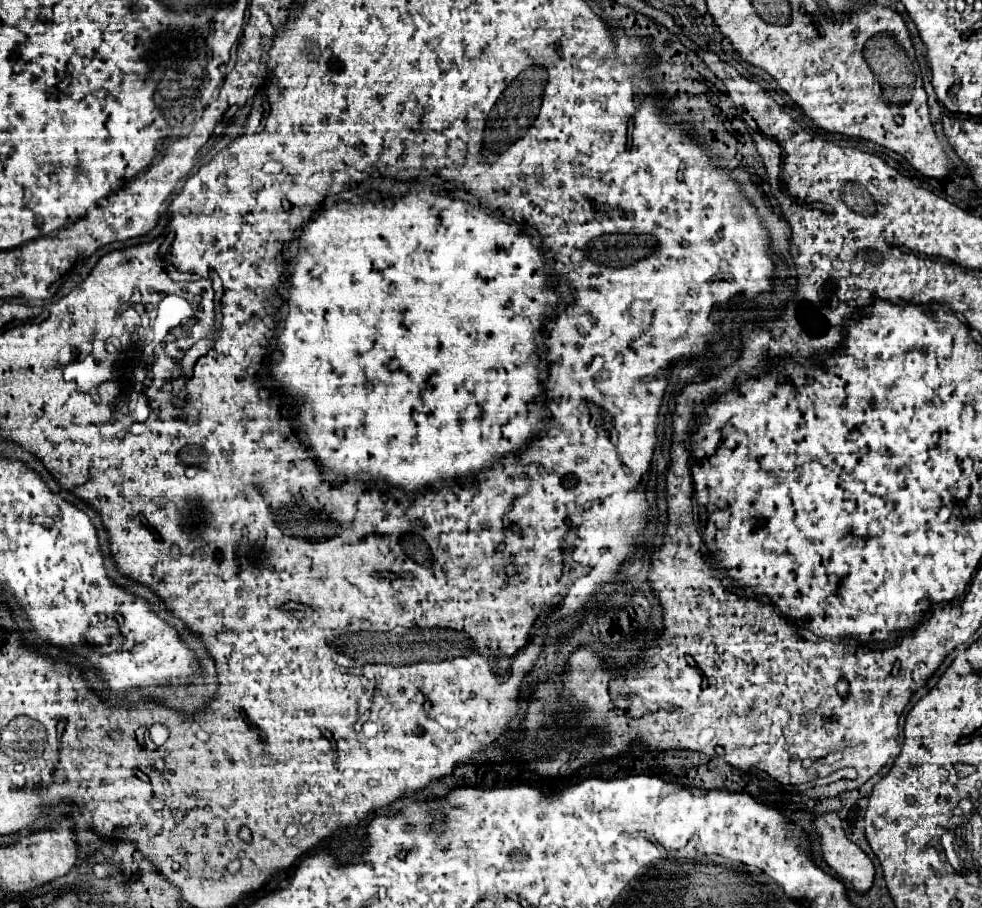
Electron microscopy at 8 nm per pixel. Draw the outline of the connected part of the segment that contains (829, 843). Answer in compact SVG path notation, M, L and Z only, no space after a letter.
M829 812L817 818L817 834L821 836L825 862L845 880L853 884L857 892L867 892L873 884L875 868L869 856L855 846L843 832L837 814Z

